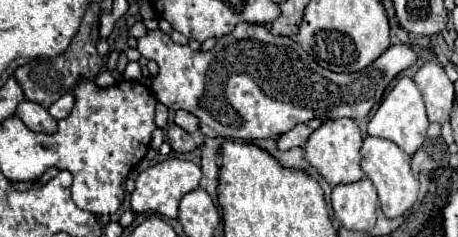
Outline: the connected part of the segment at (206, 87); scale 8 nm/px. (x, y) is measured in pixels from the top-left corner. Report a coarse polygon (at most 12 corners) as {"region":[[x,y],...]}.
{"region":[[241,22],[209,52],[161,30],[151,92],[207,136],[277,138],[365,118],[417,62],[393,42],[355,74]]}

